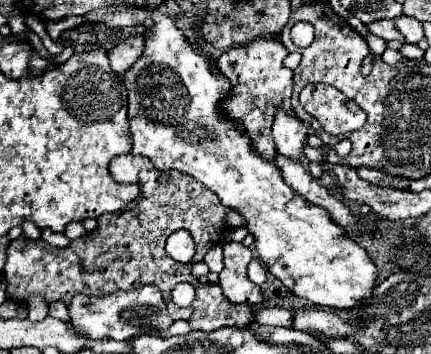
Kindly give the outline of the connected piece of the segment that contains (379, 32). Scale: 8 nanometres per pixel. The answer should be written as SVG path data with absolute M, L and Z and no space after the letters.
M376 20L372 24L368 24L368 30L378 36L378 38L384 38L384 40L398 40L400 44L404 44L402 40L402 34L394 28L392 20Z

